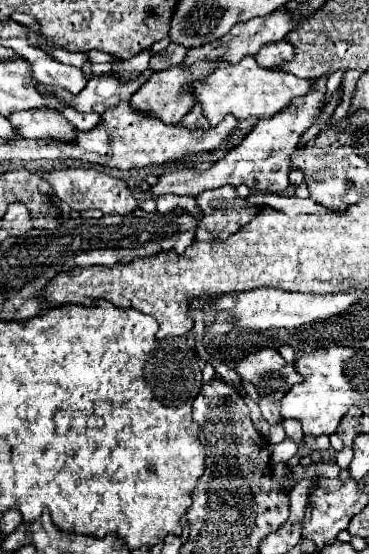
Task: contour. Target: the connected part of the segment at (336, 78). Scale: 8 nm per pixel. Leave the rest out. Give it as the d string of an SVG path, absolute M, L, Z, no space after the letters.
M336 71L328 77L326 83L327 92L324 99L325 105L329 103L331 95L340 87L345 72L346 71Z

